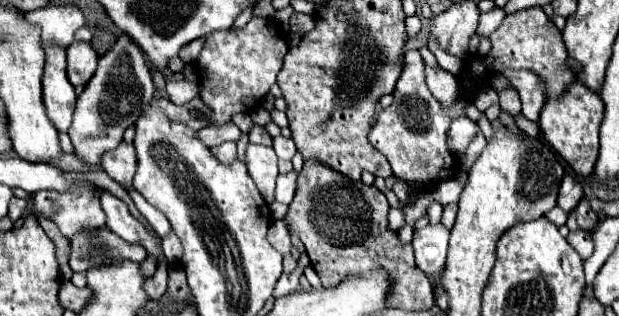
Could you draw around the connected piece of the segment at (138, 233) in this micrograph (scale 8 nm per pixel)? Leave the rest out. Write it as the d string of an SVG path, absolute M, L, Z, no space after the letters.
M94 187L94 189L98 191L100 205L106 213L106 227L128 243L142 243L142 247L148 251L148 255L154 255L156 261L160 263L162 251L156 245L152 233L146 229L146 225L142 225L136 217L132 217L128 211L128 205L124 201L120 201L118 197L114 197L110 191L98 189L98 187Z

